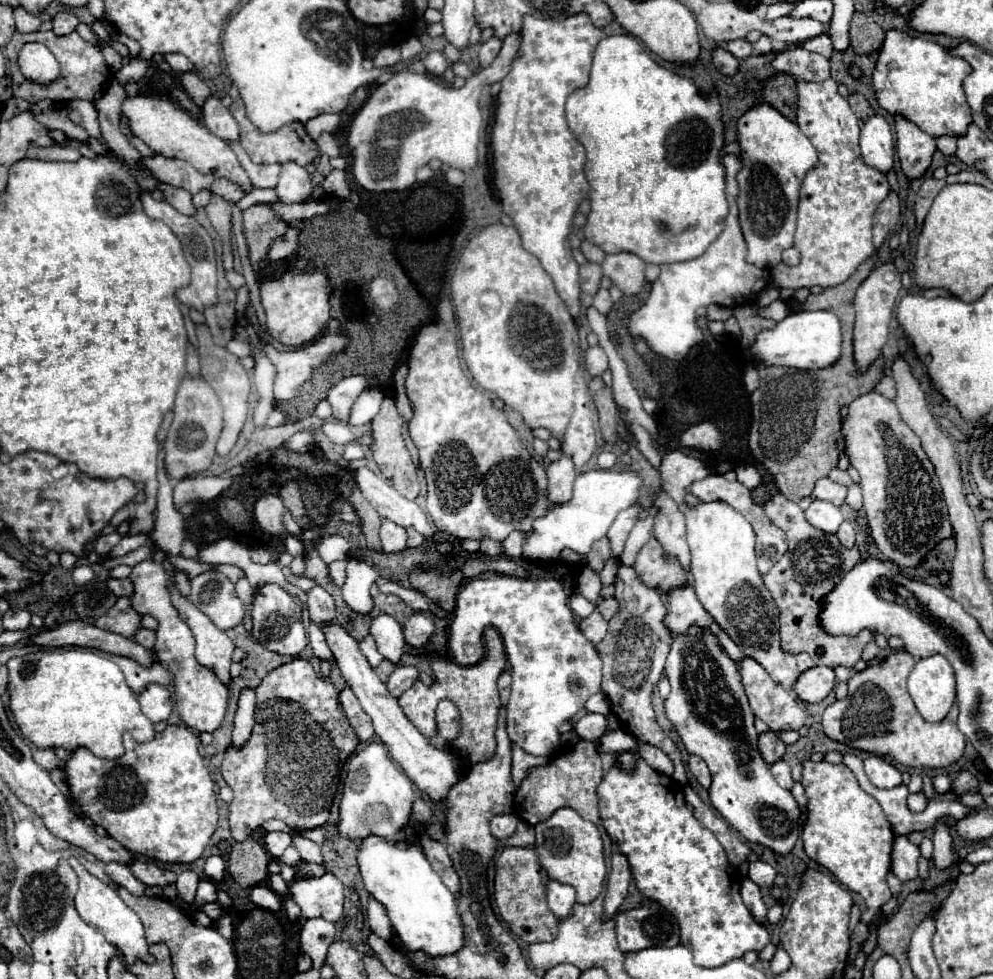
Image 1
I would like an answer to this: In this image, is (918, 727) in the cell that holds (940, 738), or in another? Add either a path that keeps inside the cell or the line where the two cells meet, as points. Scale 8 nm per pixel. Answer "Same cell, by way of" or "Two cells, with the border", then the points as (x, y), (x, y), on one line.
Same cell, by way of (930, 730)

